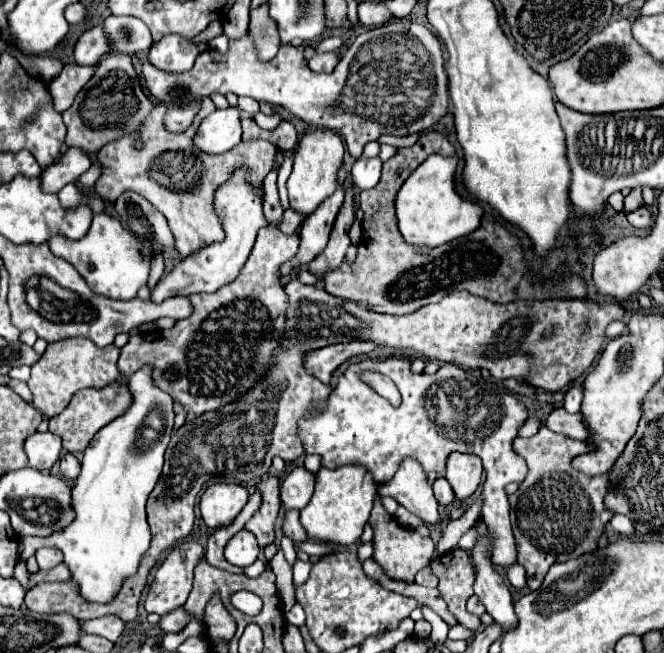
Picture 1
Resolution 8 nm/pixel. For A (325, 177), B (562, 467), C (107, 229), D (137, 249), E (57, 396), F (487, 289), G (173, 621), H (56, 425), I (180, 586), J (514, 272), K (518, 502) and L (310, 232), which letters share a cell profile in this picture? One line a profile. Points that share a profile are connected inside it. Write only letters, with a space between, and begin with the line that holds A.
A
B K
C D
E
F J
G
H
I
L

